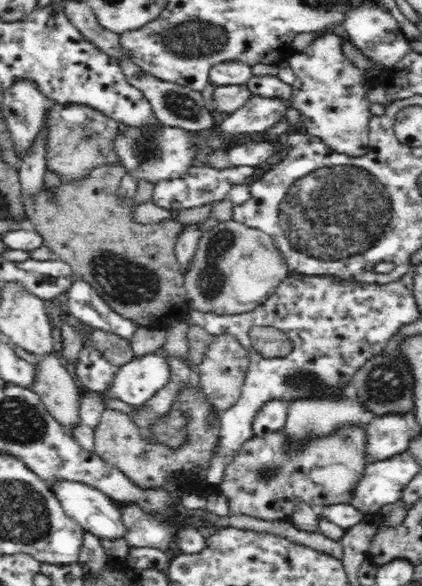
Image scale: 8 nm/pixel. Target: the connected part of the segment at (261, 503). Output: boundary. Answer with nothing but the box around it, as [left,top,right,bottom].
[220,428,367,522]

